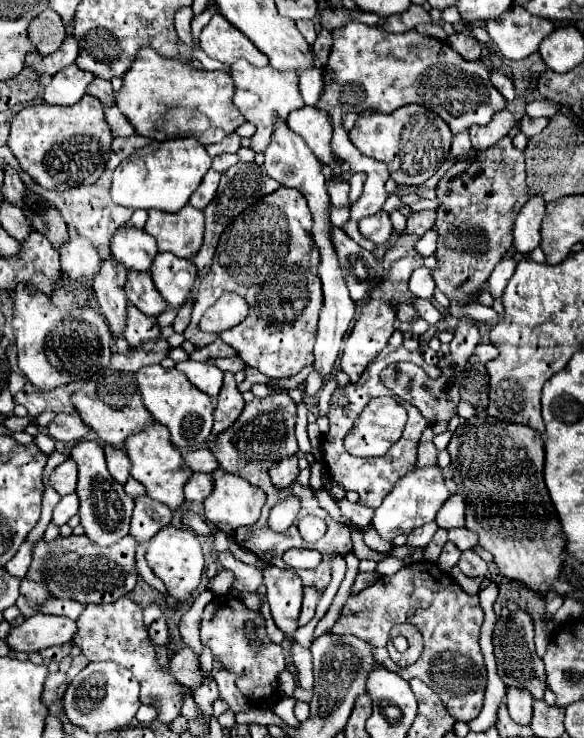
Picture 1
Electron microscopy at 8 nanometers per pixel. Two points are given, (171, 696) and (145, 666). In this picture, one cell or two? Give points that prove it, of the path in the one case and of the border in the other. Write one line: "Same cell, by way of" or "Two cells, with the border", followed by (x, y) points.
Same cell, by way of (154, 682)

